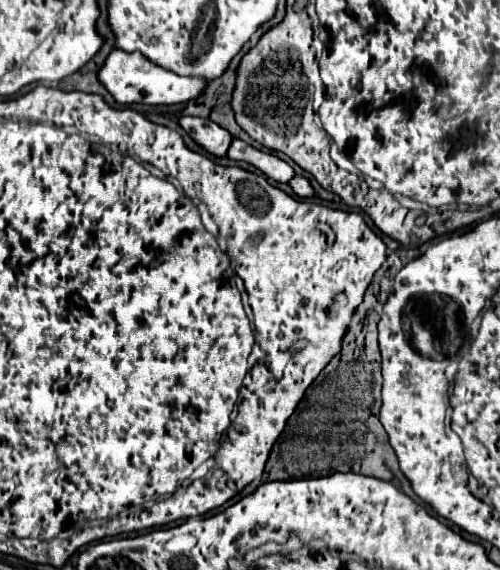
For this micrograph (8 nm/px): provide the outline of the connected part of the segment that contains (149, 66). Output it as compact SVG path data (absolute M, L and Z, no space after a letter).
M115 49L105 65L99 71L99 81L107 87L107 91L115 97L117 103L147 103L147 105L173 105L173 103L187 103L201 89L205 89L205 81L197 77L181 77L173 71L165 71L159 65L147 61L141 53L127 53Z

